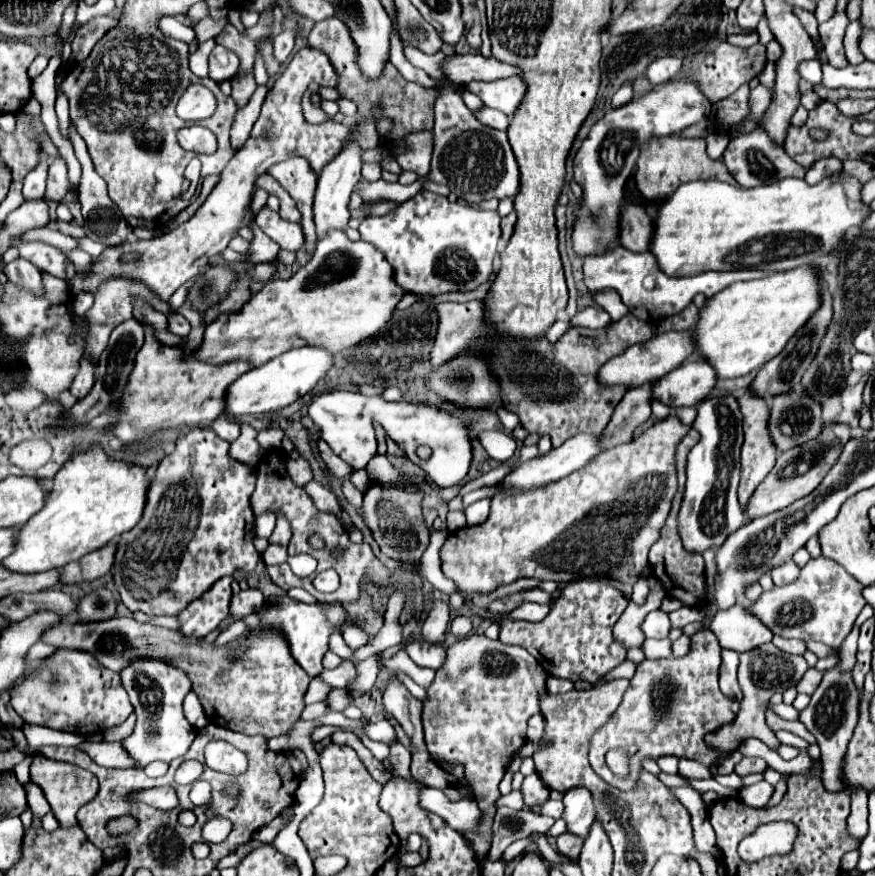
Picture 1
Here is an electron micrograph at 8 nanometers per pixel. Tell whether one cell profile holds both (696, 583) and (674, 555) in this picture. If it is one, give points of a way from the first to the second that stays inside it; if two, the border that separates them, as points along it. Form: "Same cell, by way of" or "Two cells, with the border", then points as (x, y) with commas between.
Same cell, by way of (679, 571)

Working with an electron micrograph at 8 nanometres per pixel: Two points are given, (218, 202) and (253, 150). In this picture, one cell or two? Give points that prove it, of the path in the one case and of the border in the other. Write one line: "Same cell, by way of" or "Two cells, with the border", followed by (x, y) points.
Same cell, by way of (237, 177)

